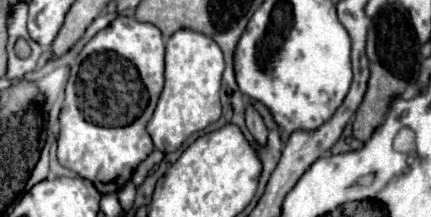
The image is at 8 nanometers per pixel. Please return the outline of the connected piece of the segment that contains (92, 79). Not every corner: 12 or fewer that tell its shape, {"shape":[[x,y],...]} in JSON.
{"shape":[[116,16],[78,54],[58,162],[118,192],[154,150],[156,26]]}

